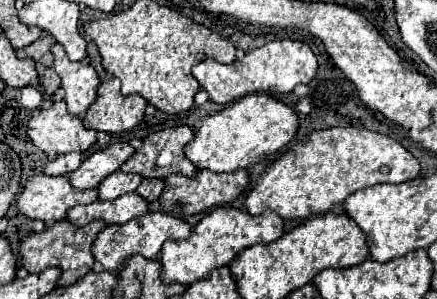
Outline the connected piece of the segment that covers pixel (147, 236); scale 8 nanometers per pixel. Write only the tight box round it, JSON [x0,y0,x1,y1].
[91,213,191,273]

